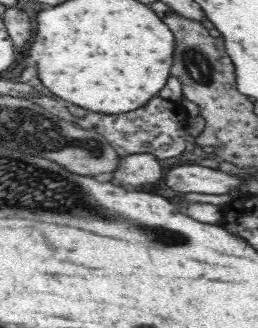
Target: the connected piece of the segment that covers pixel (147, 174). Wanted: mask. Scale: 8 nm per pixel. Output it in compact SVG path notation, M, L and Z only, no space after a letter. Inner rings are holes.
M139 153L133 157L123 157L119 161L119 167L113 171L115 181L119 181L119 187L139 187L147 183L157 183L161 179L161 165L157 157L151 153Z

